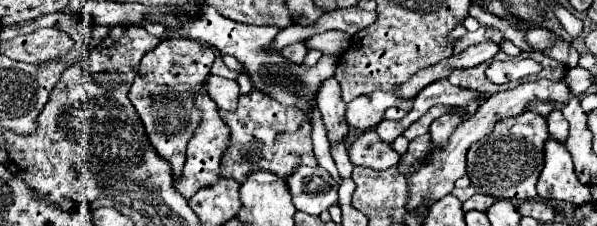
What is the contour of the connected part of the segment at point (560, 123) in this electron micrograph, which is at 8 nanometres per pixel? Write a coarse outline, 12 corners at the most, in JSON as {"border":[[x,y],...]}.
{"border":[[552,110],[548,120],[550,138],[566,142],[568,122],[560,110]]}

